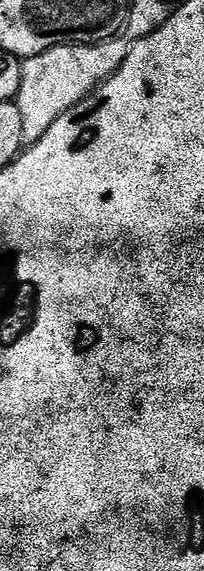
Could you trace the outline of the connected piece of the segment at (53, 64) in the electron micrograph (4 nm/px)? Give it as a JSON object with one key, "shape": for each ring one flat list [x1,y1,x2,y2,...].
{"shape":[[118,38,104,43,66,43,40,55,22,60,21,89,18,104,21,109,21,133,24,144,37,142,69,109,73,109,87,95,95,94,100,85,117,73,123,64,124,48,119,48]]}

